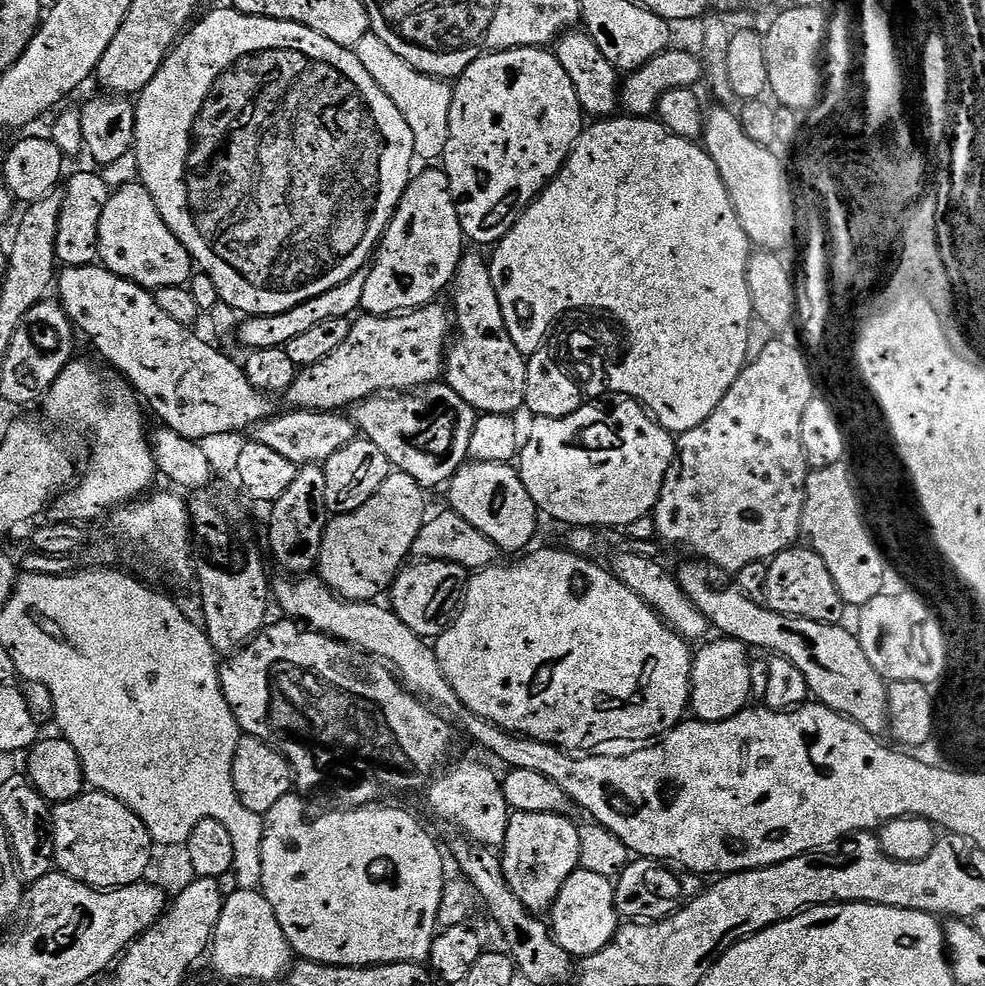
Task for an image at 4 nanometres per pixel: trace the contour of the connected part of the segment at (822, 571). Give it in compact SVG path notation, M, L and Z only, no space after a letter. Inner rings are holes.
M807 546L790 547L774 557L768 564L768 570L765 596L767 608L778 614L790 614L794 618L810 618L810 622L840 624L843 621L846 605L842 594L838 594L838 586L834 586L834 578L830 578L830 570L826 570L826 562L822 562L822 558L818 558L814 549Z

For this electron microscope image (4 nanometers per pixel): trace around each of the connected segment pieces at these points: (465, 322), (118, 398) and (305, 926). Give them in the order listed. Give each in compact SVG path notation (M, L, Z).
M476 250L465 251L460 257L460 265L456 268L456 276L450 285L450 293L452 292L450 308L454 313L455 332L454 339L446 352L446 383L458 394L458 398L465 400L470 407L476 409L477 413L512 416L524 408L528 362L518 350L518 346L514 346L506 330L506 322L502 318L502 306L494 290L489 261L485 257L483 260L478 253L472 251Z
M73 359L46 393L49 418L69 424L92 439L92 461L85 472L83 469L79 483L63 497L65 510L76 522L96 520L103 512L111 513L117 506L141 499L158 480L150 432L144 429L144 416L140 413L141 397L119 372L108 366L99 367L91 368L84 360Z
M289 794L278 798L278 802L274 802L274 806L270 806L268 812L263 813L264 817L264 837L262 838L262 882L260 888L263 891L266 902L270 902L270 906L274 906L274 914L278 917L278 926L282 926L282 934L286 934L288 944L291 946L293 953L301 961L311 962L313 964L329 964L330 966L338 966L339 968L373 968L379 964L418 964L423 965L428 959L432 943L438 931L437 924L439 922L439 906L442 903L443 888L446 881L446 873L444 874L445 853L436 845L436 840L411 816L408 812L403 812L400 808L376 808L380 806L369 806L366 808L349 808L347 810L328 810L325 816L320 816L317 820L308 820L308 816L304 813L306 807L305 801L299 795Z

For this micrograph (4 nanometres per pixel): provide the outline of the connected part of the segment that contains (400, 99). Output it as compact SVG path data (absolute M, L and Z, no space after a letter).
M369 34L358 42L355 48L358 62L366 66L366 74L378 82L378 86L402 110L402 118L406 118L406 126L410 126L410 134L414 134L414 150L417 157L424 162L436 162L441 159L446 150L446 142L450 134L450 102L452 101L451 83L445 82L437 77L428 76L425 72L414 70L382 38Z

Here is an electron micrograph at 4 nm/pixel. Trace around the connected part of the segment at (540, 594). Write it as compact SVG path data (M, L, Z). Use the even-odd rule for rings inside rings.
M563 547L561 548L562 549L540 548L537 552L529 551L523 558L513 559L516 560L513 564L504 564L505 562L500 562L490 568L481 568L471 577L471 579L469 579L468 587L464 593L464 599L462 601L462 607L459 609L458 615L451 621L451 623L449 623L448 627L444 629L443 634L438 637L434 644L436 657L442 666L442 674L448 679L450 686L454 690L454 694L458 694L458 698L461 702L474 714L478 714L482 717L483 720L489 720L491 724L497 724L498 727L504 728L508 732L515 732L518 736L529 736L532 740L553 744L554 747L562 748L569 754L580 754L585 750L600 750L603 749L600 748L603 744L612 744L615 740L640 740L636 742L652 742L657 738L663 737L685 719L686 713L684 713L684 711L688 712L690 708L690 701L692 698L691 672L694 652L690 647L689 641L683 640L678 633L667 628L656 611L646 602L642 602L642 598L638 598L638 594L634 594L634 590L630 590L626 587L625 584L617 578L615 572L609 570L605 565L604 569L602 565L595 564L595 559L587 556L580 556L576 552L565 550Z

